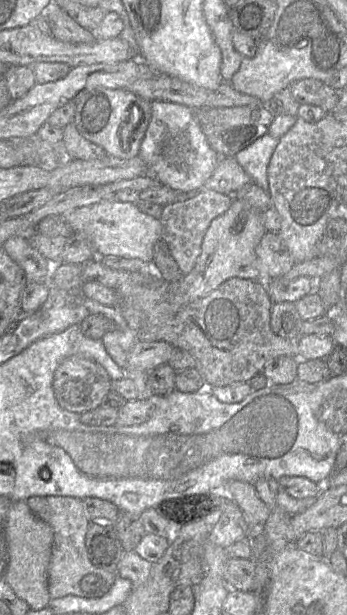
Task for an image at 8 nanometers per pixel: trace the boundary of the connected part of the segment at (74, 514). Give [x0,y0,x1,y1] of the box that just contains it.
[26,496,117,599]

